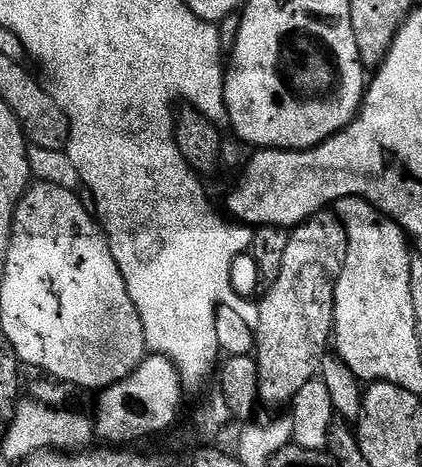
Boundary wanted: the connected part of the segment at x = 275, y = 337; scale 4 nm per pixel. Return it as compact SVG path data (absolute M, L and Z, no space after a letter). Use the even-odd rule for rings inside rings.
M322 212L316 218L292 227L287 240L287 253L283 256L283 268L279 280L268 287L265 299L260 299L259 324L255 328L255 357L259 368L260 401L269 406L292 403L303 384L314 381L325 362L325 353L330 353L335 312L335 290L345 261L347 260L347 232L341 219L333 212Z

